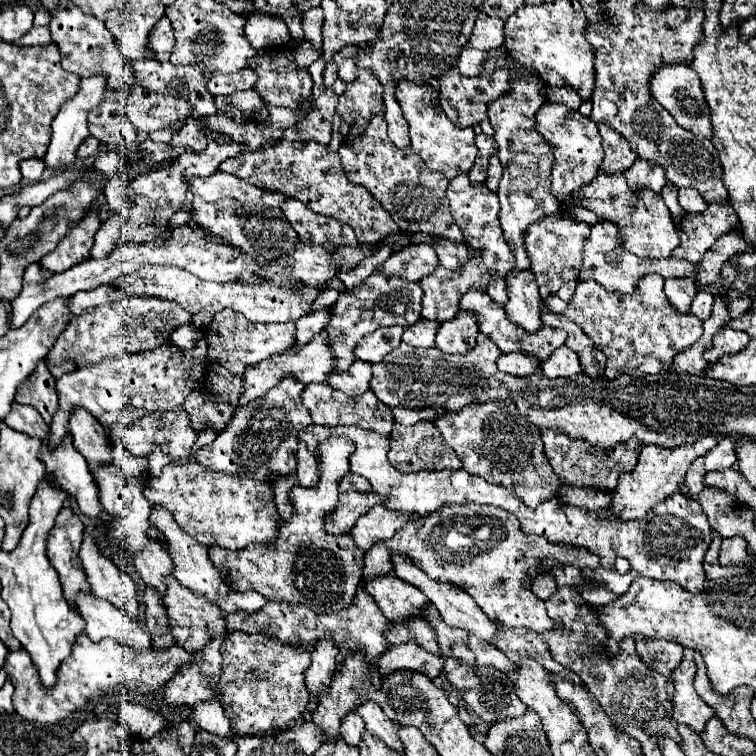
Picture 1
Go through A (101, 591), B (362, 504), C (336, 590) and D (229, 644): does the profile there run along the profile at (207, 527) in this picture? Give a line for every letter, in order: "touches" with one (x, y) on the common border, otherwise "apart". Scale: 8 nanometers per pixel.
A: apart
B: apart
C: touches (249, 544)
D: apart

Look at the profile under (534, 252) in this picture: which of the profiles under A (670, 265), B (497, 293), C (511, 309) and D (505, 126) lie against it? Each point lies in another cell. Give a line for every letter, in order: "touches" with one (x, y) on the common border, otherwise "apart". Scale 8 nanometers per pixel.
A: touches (583, 244)
B: apart
C: touches (536, 282)
D: touches (523, 236)

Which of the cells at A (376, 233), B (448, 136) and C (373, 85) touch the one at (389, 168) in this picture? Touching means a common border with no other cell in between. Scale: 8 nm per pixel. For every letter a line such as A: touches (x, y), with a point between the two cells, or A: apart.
A: touches (367, 191)
B: touches (424, 162)
C: touches (367, 127)

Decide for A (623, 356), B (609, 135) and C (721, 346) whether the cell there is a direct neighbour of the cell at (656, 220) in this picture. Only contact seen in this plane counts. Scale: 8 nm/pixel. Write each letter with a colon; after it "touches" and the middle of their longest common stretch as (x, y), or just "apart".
A: apart
B: touches (611, 173)
C: apart

